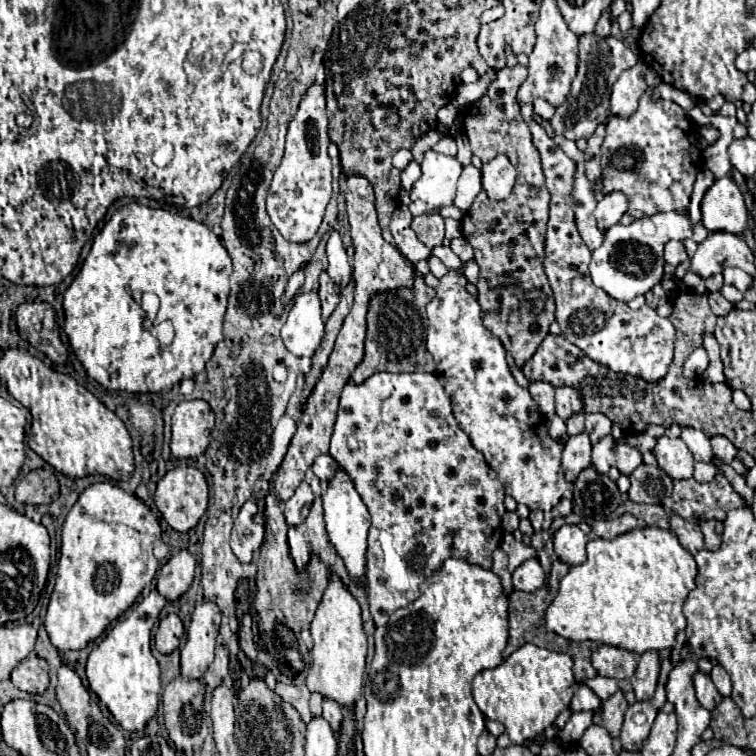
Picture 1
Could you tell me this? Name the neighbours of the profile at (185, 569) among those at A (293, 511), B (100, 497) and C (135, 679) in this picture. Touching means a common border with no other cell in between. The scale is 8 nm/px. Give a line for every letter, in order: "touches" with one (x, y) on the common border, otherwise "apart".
A: apart
B: touches (156, 573)
C: touches (161, 593)

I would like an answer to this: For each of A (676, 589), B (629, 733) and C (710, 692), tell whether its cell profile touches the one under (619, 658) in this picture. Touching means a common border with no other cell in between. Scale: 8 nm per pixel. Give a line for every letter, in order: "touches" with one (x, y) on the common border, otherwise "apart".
A: touches (621, 648)
B: apart
C: apart

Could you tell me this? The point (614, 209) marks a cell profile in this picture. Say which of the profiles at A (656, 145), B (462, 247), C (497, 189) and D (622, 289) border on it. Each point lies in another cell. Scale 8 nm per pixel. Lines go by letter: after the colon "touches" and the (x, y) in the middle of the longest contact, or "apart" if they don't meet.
A: touches (624, 193)
B: apart
C: apart
D: touches (611, 226)

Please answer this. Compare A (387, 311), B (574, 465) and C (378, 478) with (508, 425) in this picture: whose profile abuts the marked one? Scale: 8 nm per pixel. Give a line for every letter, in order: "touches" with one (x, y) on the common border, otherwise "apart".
A: touches (425, 332)
B: touches (561, 465)
C: touches (467, 434)

